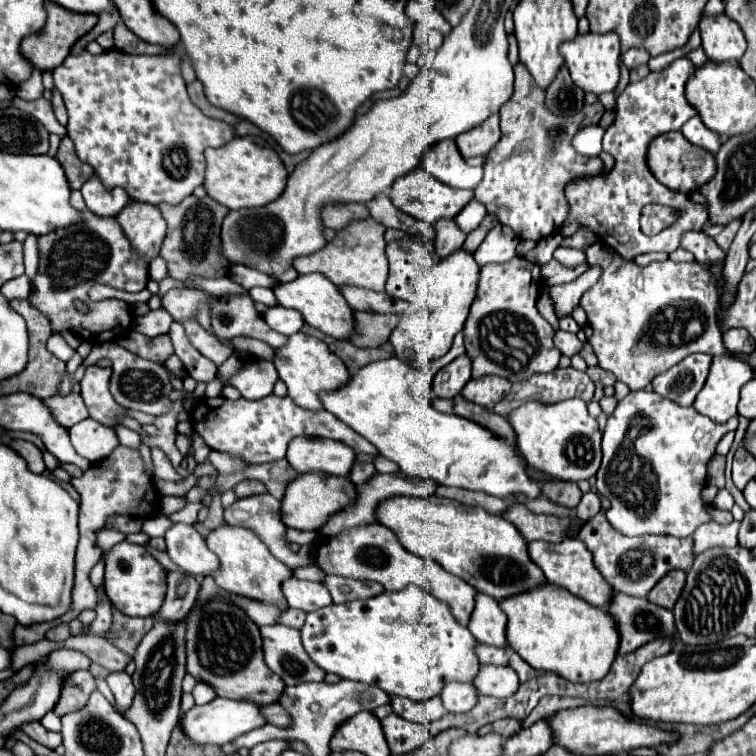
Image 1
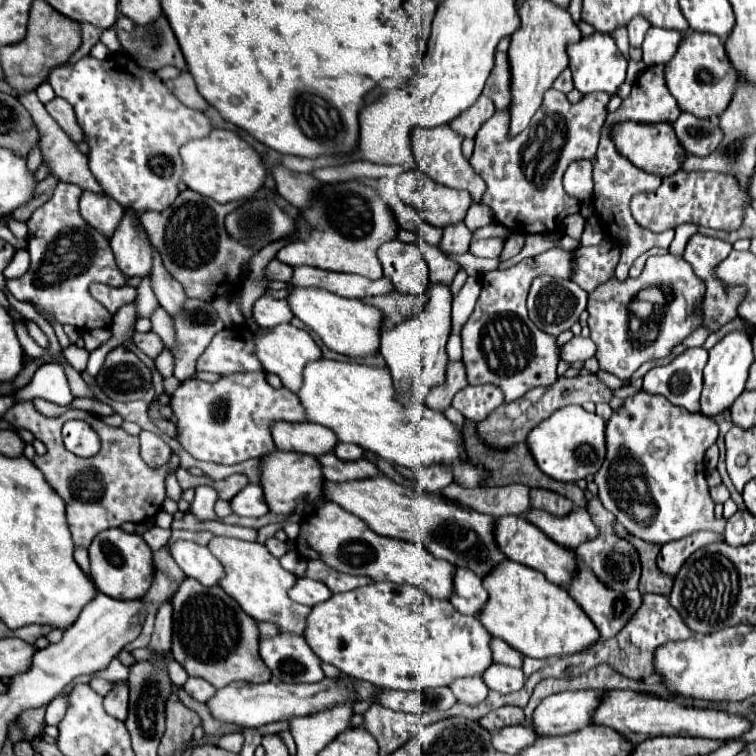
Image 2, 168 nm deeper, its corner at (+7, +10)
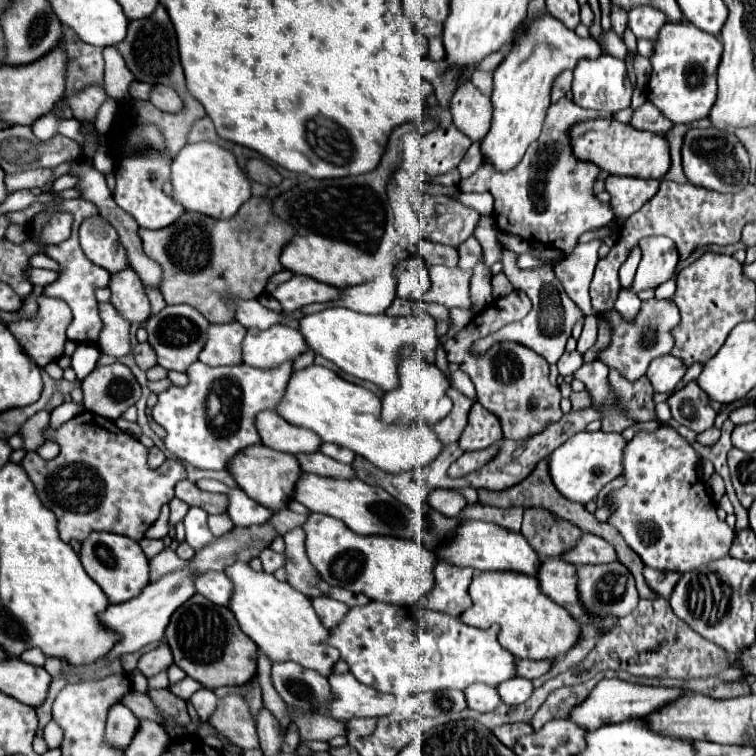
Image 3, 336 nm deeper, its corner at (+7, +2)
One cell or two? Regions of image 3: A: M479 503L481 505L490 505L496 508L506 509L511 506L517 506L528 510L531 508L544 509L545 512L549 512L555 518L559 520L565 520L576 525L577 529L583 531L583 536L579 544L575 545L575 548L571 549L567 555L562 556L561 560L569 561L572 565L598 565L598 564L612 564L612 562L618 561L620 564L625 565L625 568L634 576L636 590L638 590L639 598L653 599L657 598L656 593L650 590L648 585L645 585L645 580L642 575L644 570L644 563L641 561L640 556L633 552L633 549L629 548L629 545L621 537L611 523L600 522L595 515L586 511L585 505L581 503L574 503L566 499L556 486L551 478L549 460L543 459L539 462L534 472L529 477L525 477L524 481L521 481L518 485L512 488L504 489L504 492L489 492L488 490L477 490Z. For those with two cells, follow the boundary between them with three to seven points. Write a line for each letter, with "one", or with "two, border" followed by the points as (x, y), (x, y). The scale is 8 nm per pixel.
A: two, border (583, 532), (591, 532), (607, 540), (613, 546), (617, 560)

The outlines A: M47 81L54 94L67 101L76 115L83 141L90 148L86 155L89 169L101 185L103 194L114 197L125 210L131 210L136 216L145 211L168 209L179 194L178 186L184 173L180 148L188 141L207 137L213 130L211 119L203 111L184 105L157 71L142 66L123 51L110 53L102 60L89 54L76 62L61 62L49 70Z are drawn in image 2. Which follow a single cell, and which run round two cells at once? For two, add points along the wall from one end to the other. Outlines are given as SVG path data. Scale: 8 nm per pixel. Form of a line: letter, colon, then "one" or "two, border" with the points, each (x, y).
A: one

